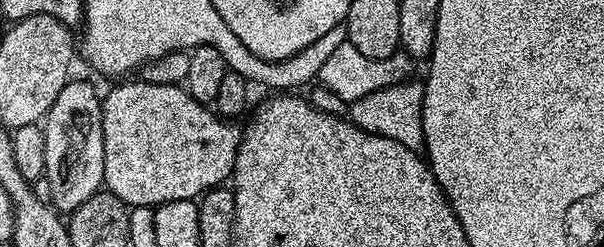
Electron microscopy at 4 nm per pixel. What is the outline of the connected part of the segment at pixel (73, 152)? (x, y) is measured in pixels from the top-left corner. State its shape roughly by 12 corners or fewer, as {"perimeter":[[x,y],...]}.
{"perimeter":[[68,80],[42,123],[59,212],[101,190],[103,104]]}

